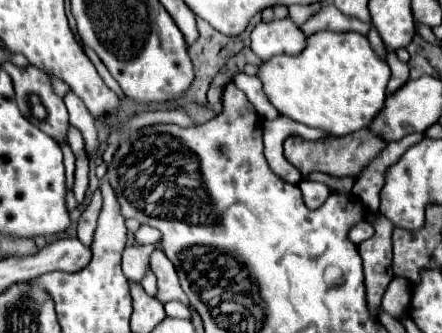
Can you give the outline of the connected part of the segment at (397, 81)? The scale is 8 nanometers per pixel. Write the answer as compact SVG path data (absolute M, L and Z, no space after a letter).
M385 46L385 50L387 50L385 62L387 62L389 68L391 68L391 80L389 80L389 84L387 84L386 96L391 96L395 90L399 90L399 88L407 82L407 78L409 78L409 66L407 66L405 62L401 62L391 48Z

